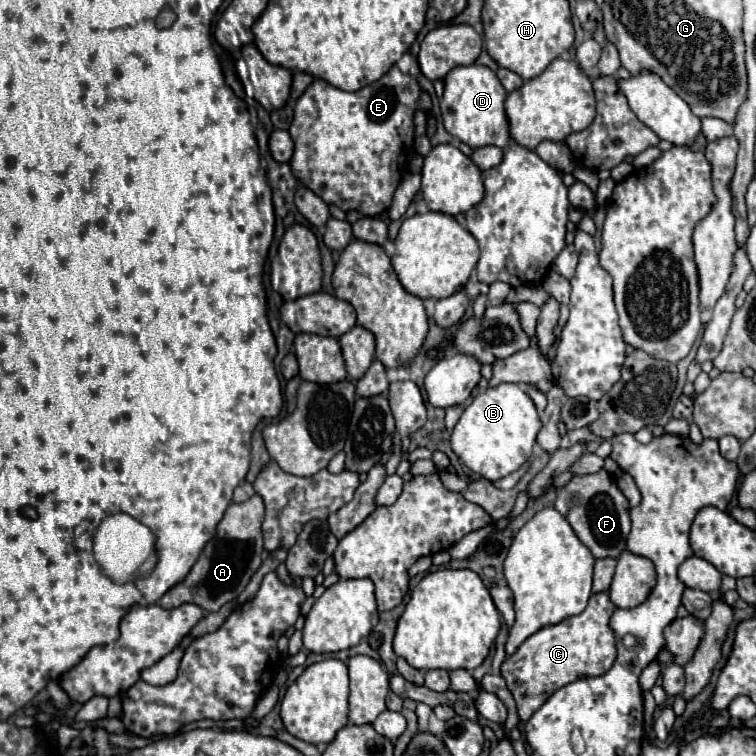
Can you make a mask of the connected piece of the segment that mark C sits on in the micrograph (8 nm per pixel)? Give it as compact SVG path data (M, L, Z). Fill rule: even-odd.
M606 592L592 594L582 614L540 628L504 660L502 676L518 704L518 716L522 722L526 722L558 688L580 676L600 676L610 670L616 660L616 640L610 628L610 616L614 610L616 606Z

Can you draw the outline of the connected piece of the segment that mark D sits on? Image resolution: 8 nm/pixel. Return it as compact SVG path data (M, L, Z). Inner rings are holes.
M480 64L454 68L444 78L444 96L440 100L444 128L470 148L482 148L482 146L508 148L512 142L508 136L504 100L506 100L506 90L490 68Z

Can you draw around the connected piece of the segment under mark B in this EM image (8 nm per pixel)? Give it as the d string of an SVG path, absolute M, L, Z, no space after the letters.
M498 384L478 394L472 404L466 406L452 430L450 444L454 454L472 472L496 482L516 472L532 456L532 448L540 428L542 422L530 396L518 384Z

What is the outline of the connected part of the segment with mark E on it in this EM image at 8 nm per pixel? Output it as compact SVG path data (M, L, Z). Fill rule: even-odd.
M392 66L380 80L360 88L358 92L344 92L340 88L334 88L332 84L324 82L324 80L314 80L306 92L298 98L296 106L294 106L294 120L292 120L292 126L290 126L290 134L292 134L292 140L294 140L294 156L290 160L290 168L292 168L292 174L294 178L310 188L314 194L318 194L326 204L334 204L338 206L340 210L348 212L348 210L356 210L356 212L362 212L362 214L386 214L392 206L392 198L394 198L394 192L402 180L402 174L404 174L404 168L406 168L406 158L408 158L408 150L410 146L414 146L414 112L418 110L418 96L420 96L420 86L416 84L416 80L408 74L402 74L396 66Z

